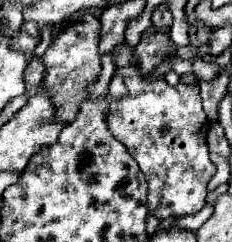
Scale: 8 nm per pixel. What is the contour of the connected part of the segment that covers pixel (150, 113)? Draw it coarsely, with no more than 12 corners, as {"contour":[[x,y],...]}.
{"contour":[[115,48],[129,94],[109,130],[159,220],[205,206],[215,174],[199,86],[149,82]]}

